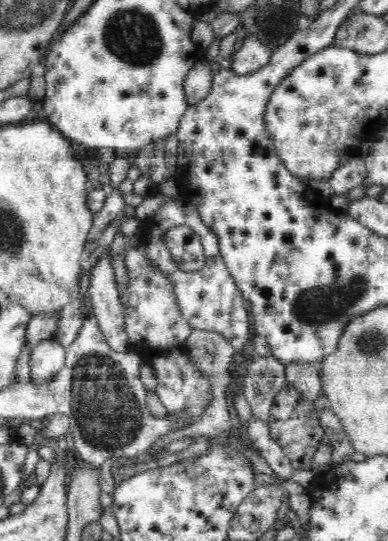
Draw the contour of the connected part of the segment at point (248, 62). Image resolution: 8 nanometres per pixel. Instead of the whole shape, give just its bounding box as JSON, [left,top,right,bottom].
[231,36,273,75]

